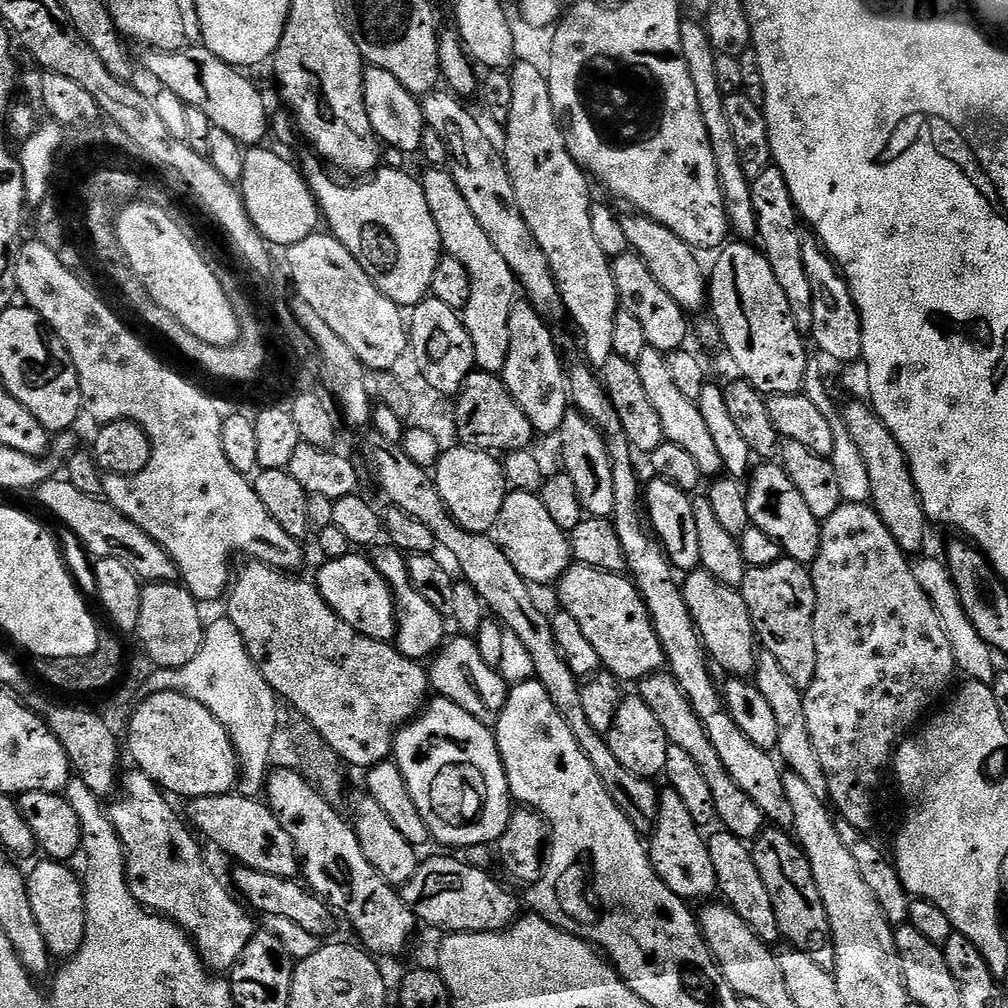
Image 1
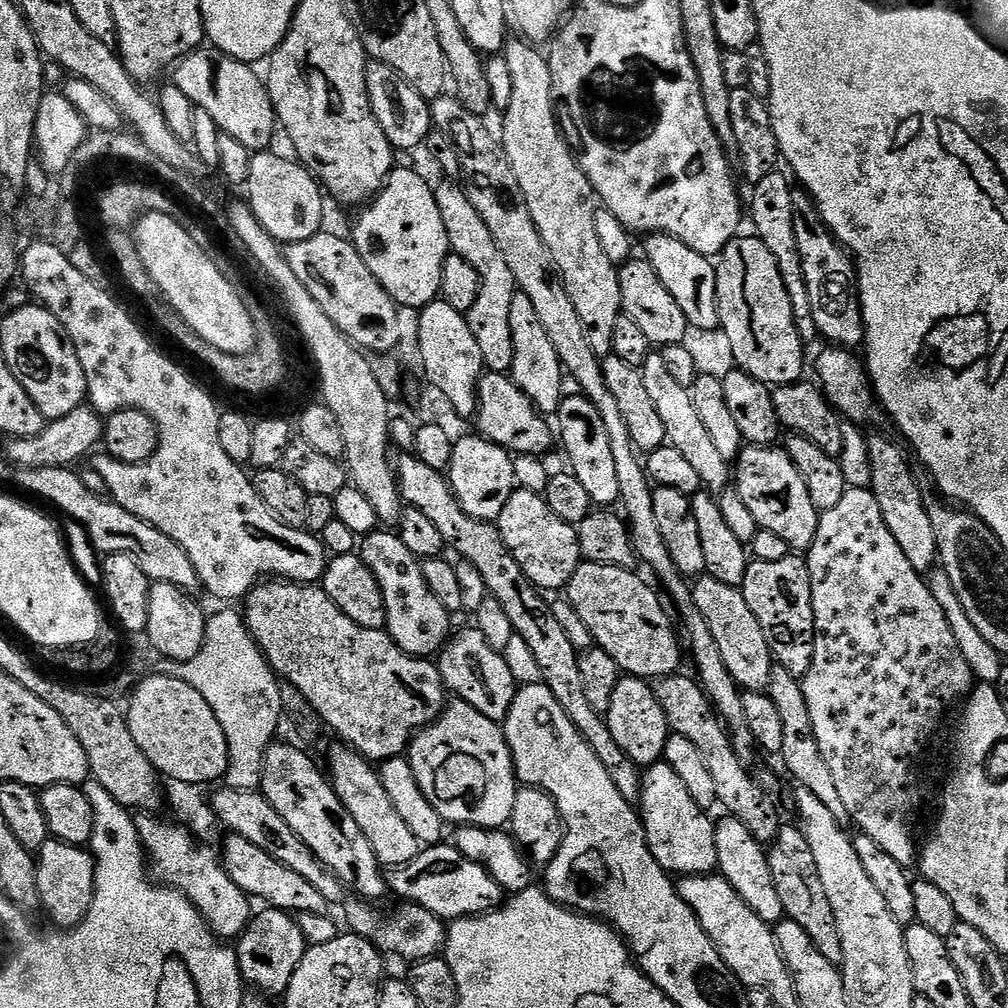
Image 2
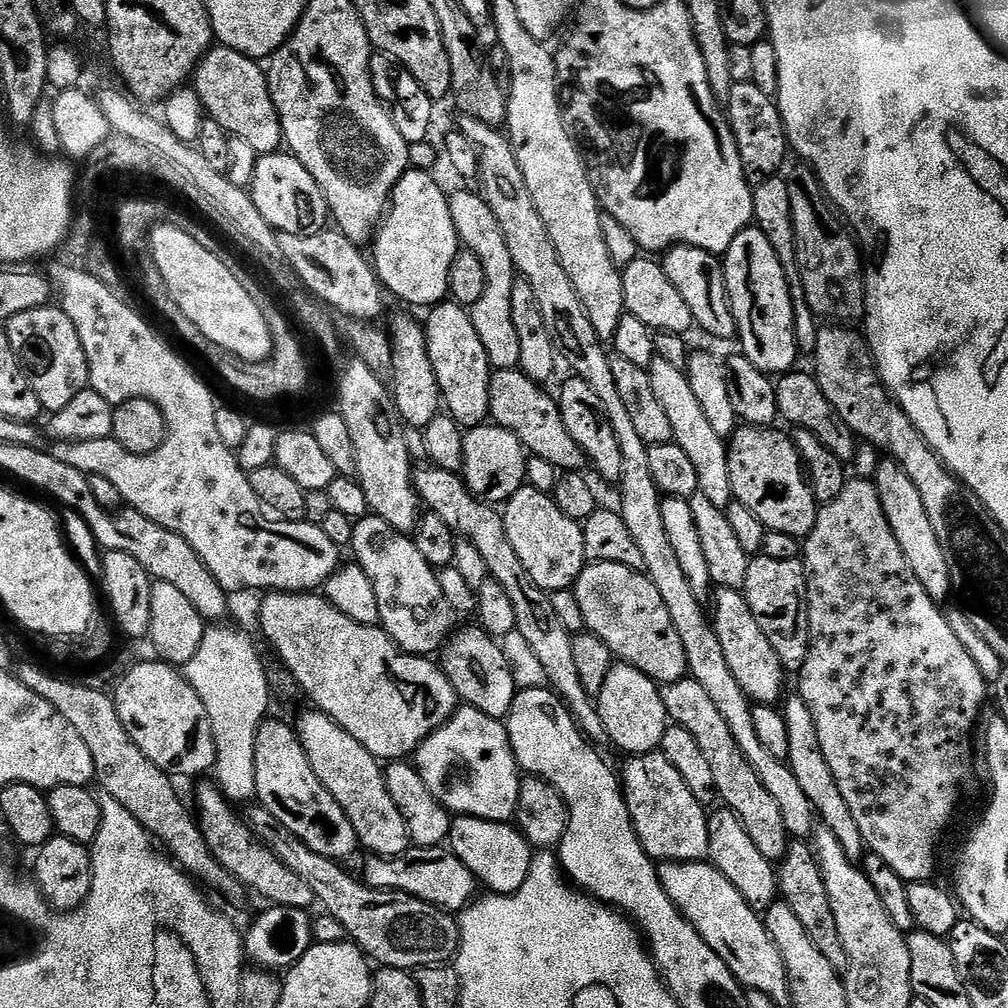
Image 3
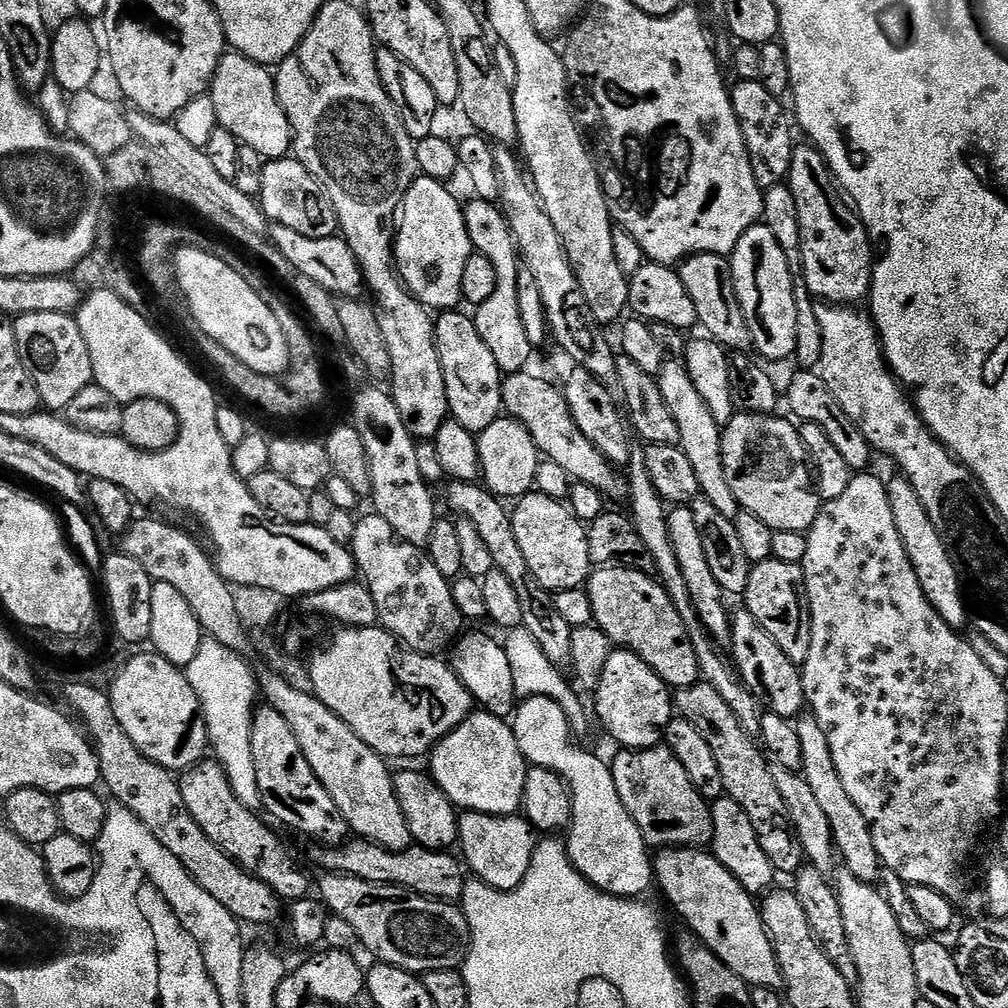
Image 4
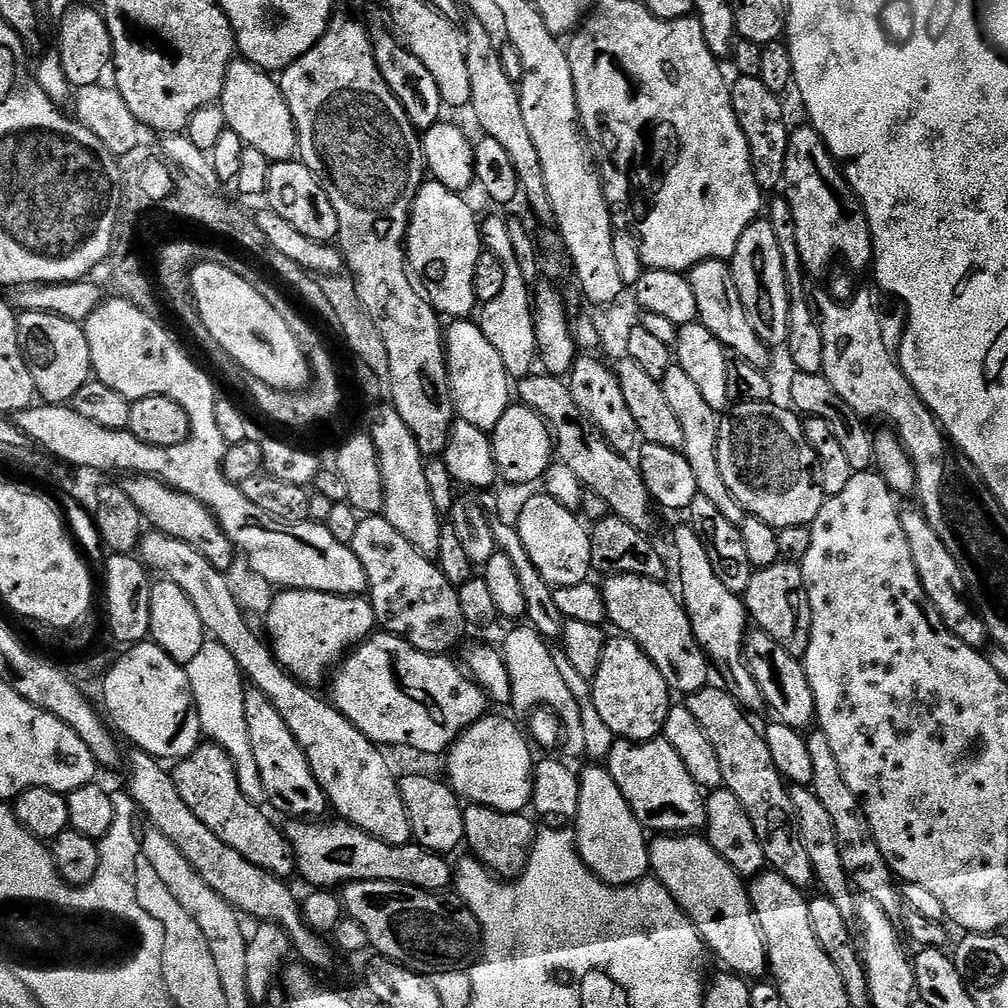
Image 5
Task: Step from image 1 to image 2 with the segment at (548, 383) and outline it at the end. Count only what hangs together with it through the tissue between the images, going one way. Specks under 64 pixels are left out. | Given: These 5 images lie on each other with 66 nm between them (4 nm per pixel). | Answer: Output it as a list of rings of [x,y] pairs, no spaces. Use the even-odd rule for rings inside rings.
[[[517,291],[510,306],[511,336],[514,338],[514,362],[510,375],[520,389],[545,414],[557,413],[563,400],[566,374],[557,348],[550,340],[546,328],[538,316],[534,302],[525,292]]]

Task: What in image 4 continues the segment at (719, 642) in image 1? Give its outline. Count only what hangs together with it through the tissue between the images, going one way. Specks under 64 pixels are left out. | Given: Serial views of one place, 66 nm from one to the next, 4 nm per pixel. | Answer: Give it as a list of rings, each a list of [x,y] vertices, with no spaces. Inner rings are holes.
[[[745,608],[738,609],[730,620],[728,642],[737,675],[767,710],[784,719],[795,719],[805,707],[799,667],[765,631],[762,631]]]

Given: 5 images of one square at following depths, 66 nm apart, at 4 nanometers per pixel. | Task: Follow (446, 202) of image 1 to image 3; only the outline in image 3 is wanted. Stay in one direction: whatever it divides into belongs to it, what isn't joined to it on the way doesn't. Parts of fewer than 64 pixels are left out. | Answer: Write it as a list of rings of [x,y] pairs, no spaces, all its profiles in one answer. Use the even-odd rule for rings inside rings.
[[[465,190],[454,193],[450,196],[448,205],[461,245],[467,251],[473,252],[482,262],[482,270],[486,270],[486,290],[482,293],[482,298],[478,298],[476,305],[470,309],[474,330],[478,330],[478,338],[482,338],[482,346],[486,346],[488,361],[493,369],[516,368],[520,363],[521,347],[511,318],[511,295],[518,273],[512,265],[510,246],[506,246],[502,226],[498,226],[494,210],[490,210],[479,191]]]

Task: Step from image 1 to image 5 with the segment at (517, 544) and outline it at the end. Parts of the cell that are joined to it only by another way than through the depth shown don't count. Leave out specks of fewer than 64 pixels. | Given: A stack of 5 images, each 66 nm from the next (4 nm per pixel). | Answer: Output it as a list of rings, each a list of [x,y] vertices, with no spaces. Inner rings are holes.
[[[541,494],[523,507],[515,529],[522,538],[526,554],[530,554],[530,562],[534,562],[538,574],[553,589],[578,586],[589,579],[588,572],[593,571],[590,532],[575,511],[560,505],[547,494]]]

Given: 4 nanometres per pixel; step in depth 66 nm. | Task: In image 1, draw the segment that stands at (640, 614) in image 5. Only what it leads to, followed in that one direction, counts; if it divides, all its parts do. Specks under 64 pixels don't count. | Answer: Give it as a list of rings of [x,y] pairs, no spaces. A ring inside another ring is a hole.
[[[577,563],[561,577],[559,588],[561,607],[577,620],[601,663],[615,678],[622,682],[638,680],[665,667],[664,646],[657,636],[648,604],[627,575]]]

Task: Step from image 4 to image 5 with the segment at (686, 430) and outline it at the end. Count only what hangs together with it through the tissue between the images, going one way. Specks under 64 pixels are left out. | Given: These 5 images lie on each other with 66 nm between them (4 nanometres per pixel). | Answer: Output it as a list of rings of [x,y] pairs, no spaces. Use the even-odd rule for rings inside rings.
[[[673,362],[670,365],[664,374],[662,383],[666,402],[670,402],[670,407],[674,410],[679,425],[682,426],[682,438],[684,439],[682,453],[694,472],[694,478],[697,479],[699,495],[710,498],[710,502],[714,502],[714,506],[718,506],[722,518],[726,518],[730,523],[739,526],[746,513],[741,504],[732,497],[730,490],[726,490],[726,482],[722,482],[722,474],[718,470],[716,439],[718,438],[720,422],[717,412],[712,409],[710,402],[706,402],[706,398],[702,398],[698,386],[694,386],[694,382],[690,382],[690,374],[686,374],[686,370],[682,370],[679,364]]]

